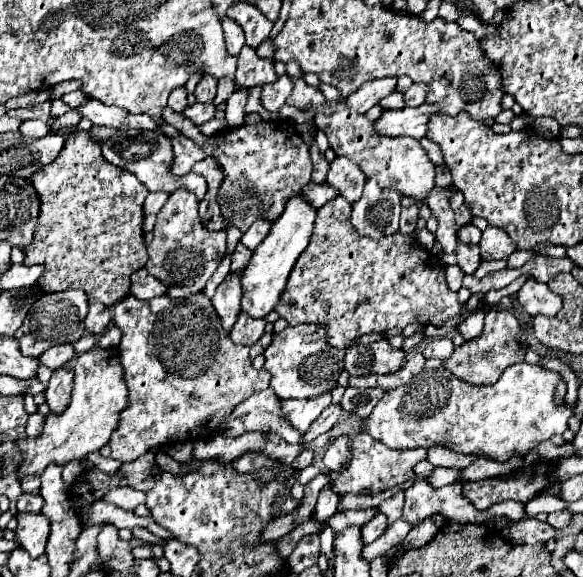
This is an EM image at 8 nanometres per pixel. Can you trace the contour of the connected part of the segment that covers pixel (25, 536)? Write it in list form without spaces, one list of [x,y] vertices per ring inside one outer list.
[[[18,513],[16,521],[16,541],[20,547],[24,547],[34,559],[44,555],[50,535],[50,521],[42,513]]]

